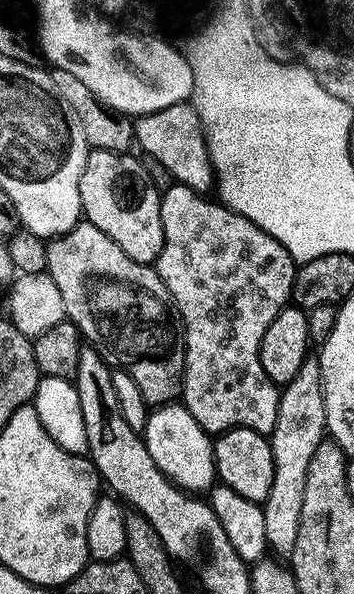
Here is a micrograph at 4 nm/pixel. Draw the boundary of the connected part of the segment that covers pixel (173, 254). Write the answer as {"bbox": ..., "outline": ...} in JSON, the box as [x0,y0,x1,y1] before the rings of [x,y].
{"bbox":[156,183,296,435],"outline":[[[181,183],[171,184],[170,190],[162,193],[162,218],[164,219],[164,235],[166,236],[166,246],[156,262],[156,268],[162,281],[168,287],[178,313],[182,316],[182,324],[186,331],[186,379],[184,382],[184,404],[192,419],[200,423],[200,427],[211,435],[221,435],[233,429],[251,429],[257,433],[267,435],[273,434],[276,427],[276,419],[280,415],[280,403],[282,395],[280,386],[272,379],[268,379],[268,371],[264,371],[264,363],[260,363],[260,347],[264,343],[264,335],[268,335],[268,327],[280,315],[280,311],[291,304],[294,295],[294,275],[296,272],[296,262],[290,258],[290,253],[272,235],[268,235],[256,223],[252,223],[244,215],[233,213],[225,205],[217,200],[206,201],[203,194],[192,191],[187,185]]]}

